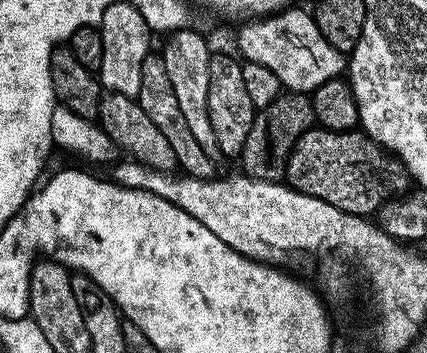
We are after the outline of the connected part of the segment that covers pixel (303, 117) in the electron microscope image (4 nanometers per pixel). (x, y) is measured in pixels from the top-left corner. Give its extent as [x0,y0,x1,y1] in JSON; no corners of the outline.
[238,90,313,181]

